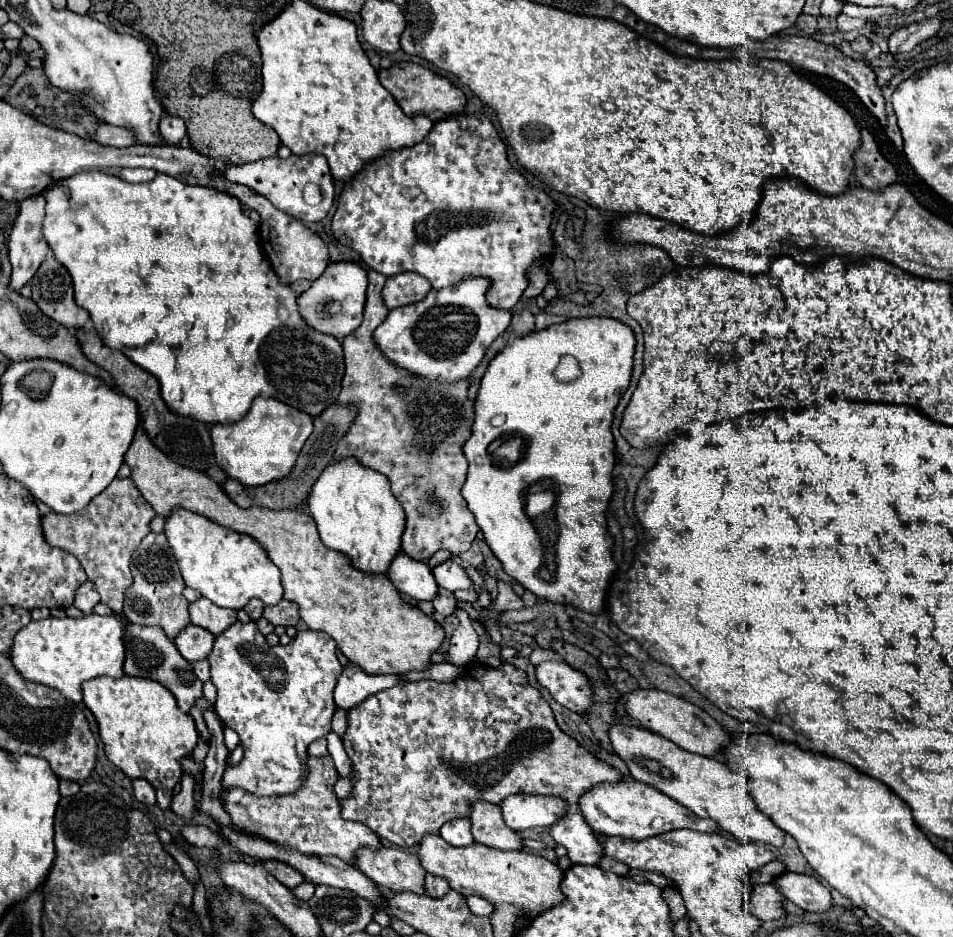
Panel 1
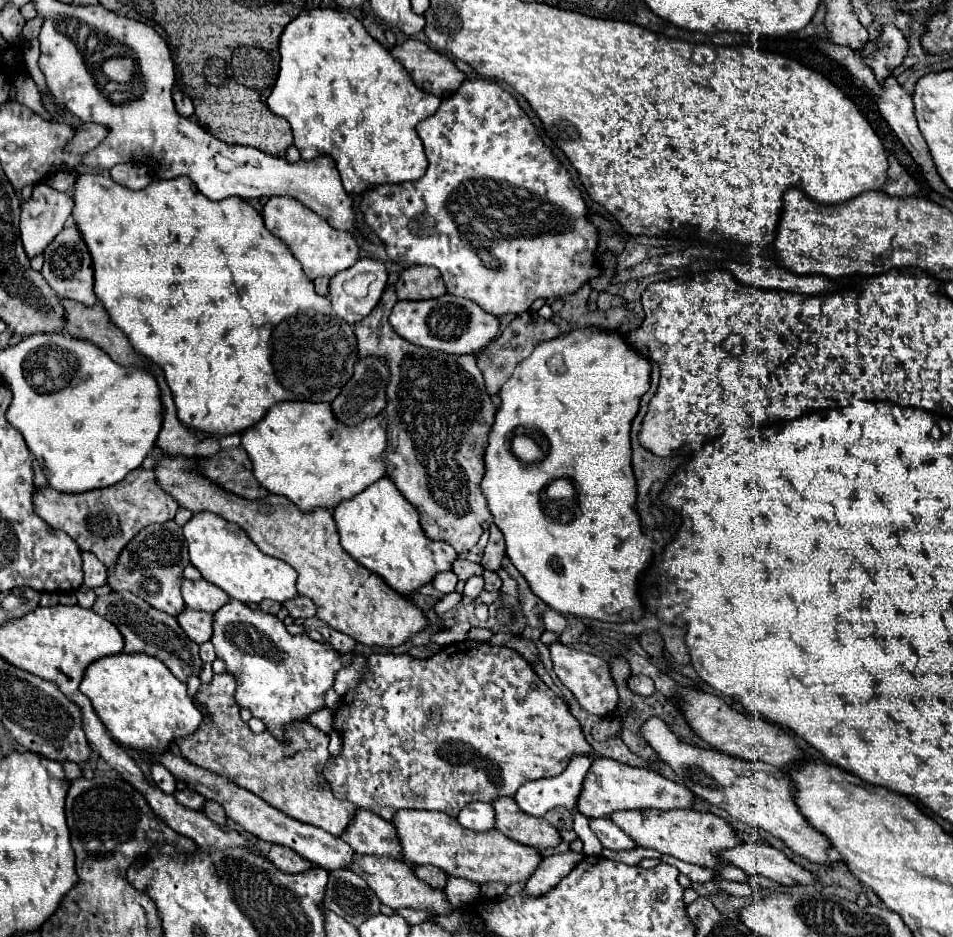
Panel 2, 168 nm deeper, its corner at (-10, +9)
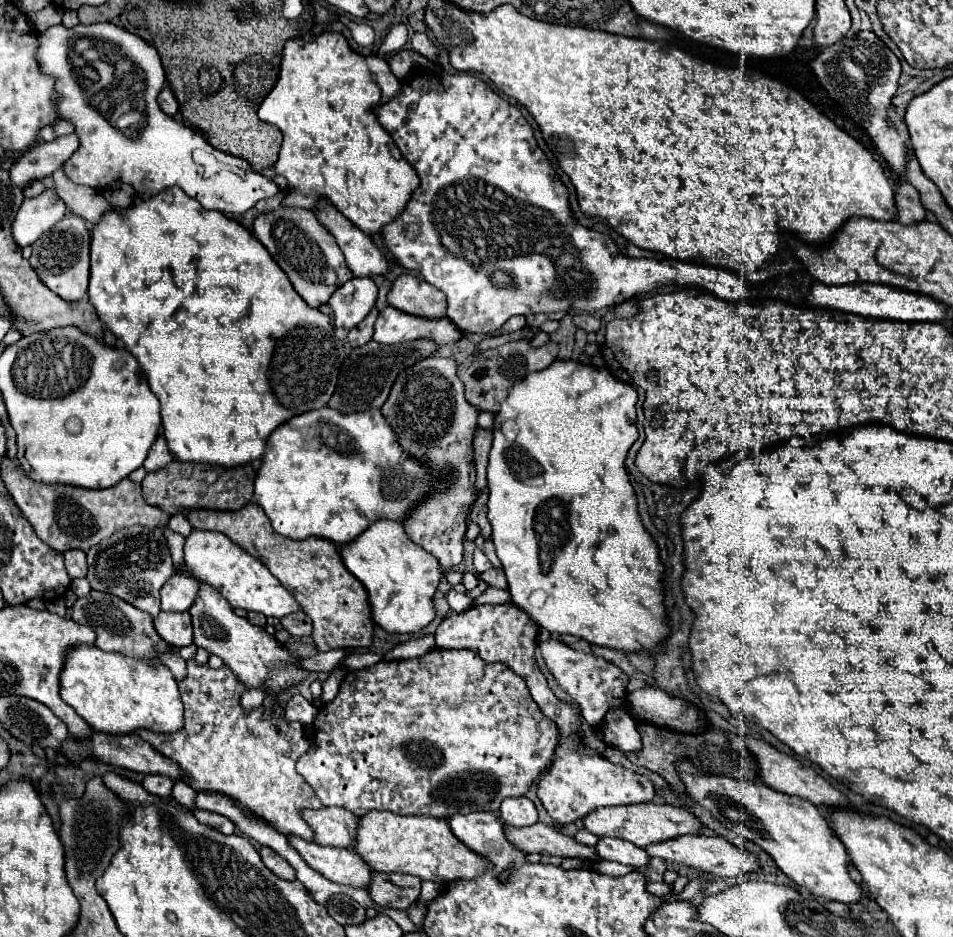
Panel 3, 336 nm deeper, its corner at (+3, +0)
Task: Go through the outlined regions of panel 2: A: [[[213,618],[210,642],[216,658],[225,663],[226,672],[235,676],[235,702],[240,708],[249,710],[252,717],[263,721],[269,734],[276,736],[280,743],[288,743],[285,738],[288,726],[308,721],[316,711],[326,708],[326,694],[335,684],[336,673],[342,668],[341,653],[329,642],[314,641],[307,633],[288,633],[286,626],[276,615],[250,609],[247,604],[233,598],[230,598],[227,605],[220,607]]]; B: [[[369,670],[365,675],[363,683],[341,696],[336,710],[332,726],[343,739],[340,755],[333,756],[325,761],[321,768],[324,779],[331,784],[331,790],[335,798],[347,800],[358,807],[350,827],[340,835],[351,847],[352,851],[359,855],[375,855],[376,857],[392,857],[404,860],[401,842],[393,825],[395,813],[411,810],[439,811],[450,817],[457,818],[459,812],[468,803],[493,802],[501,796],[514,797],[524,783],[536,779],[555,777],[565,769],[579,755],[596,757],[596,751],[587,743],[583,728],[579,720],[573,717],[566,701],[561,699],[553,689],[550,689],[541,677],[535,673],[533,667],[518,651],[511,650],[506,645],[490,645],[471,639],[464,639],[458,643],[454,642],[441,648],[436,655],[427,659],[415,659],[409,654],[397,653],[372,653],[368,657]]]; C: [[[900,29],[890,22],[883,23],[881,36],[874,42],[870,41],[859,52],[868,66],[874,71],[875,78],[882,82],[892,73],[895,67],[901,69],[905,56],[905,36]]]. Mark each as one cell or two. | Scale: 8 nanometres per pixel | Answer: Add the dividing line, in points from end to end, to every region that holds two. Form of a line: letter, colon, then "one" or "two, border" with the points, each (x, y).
A: one
B: two, border (358, 808), (370, 810), (392, 822)
C: one

